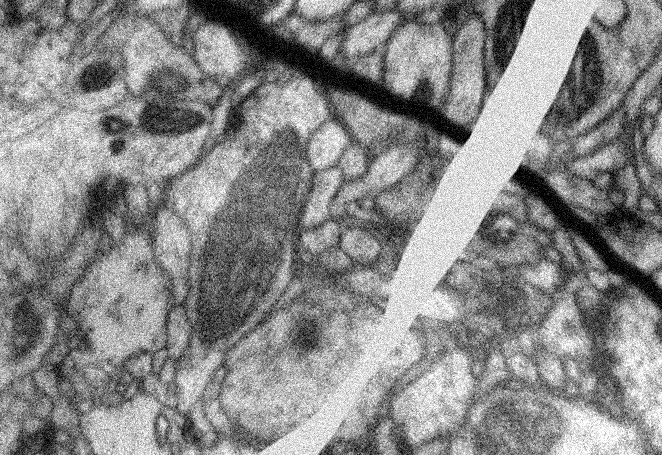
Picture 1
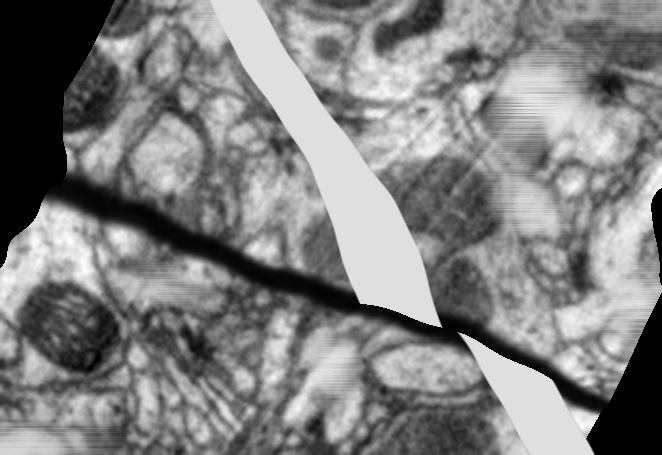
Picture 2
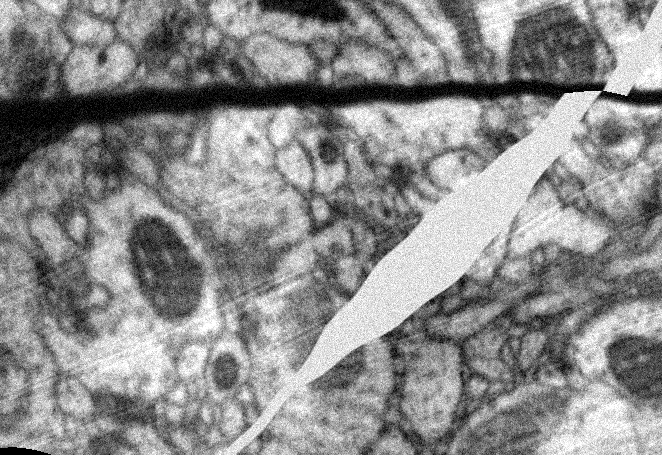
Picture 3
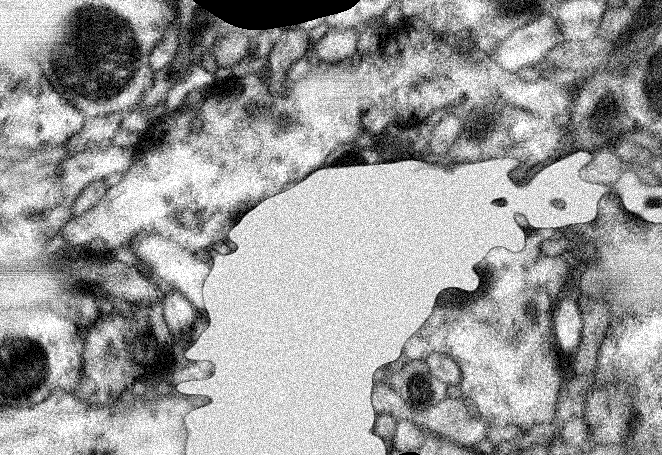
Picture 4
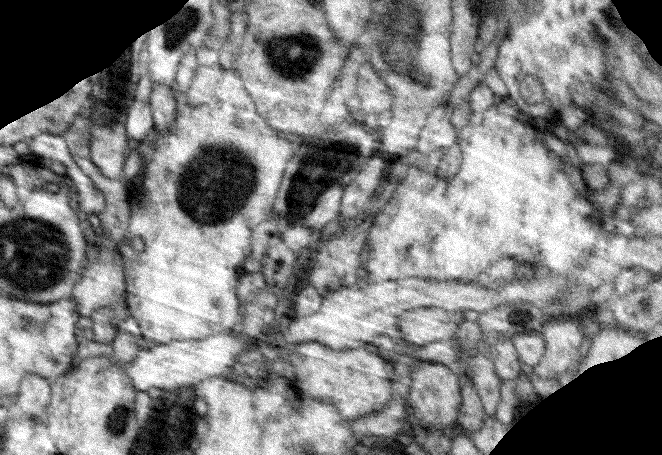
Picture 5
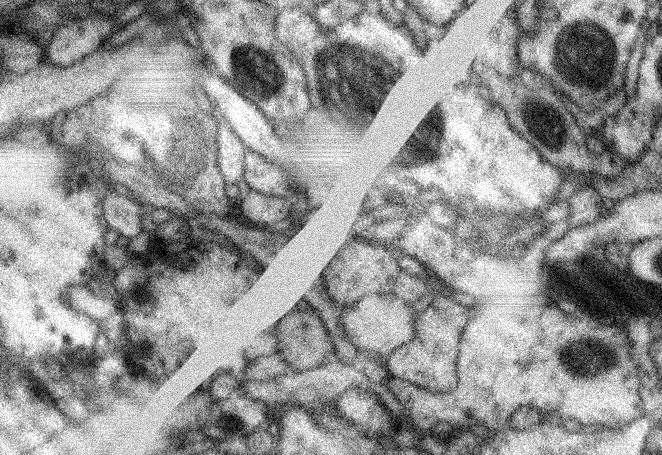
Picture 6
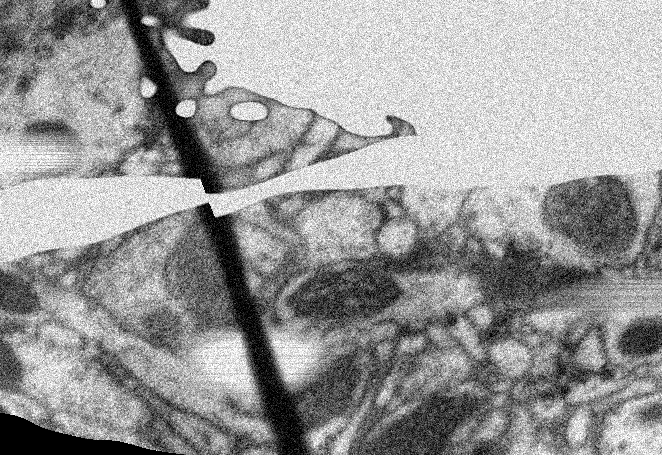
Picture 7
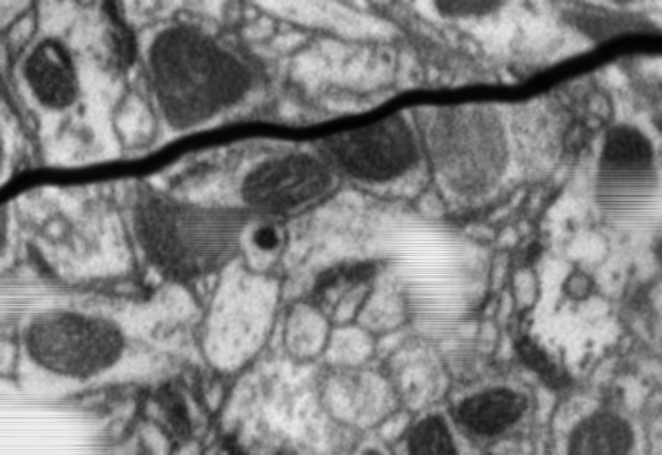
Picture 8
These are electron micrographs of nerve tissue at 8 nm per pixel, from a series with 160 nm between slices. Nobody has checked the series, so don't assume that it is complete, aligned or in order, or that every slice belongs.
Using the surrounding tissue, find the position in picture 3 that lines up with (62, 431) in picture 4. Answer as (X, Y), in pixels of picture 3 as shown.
(609, 429)

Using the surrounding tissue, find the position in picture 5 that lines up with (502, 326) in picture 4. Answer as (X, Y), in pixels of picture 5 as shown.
(540, 190)

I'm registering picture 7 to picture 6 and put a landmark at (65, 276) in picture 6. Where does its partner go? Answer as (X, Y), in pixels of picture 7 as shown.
(120, 76)

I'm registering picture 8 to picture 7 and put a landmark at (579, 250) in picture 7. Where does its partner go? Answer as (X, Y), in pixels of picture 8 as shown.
(89, 305)

